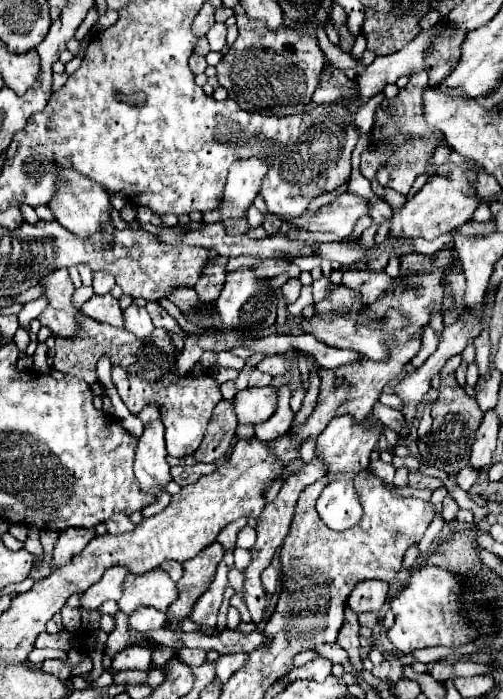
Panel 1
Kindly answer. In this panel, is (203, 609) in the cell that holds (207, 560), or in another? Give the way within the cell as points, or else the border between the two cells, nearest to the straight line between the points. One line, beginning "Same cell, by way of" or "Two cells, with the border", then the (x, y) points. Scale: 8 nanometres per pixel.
Two cells, with the border (187, 617), (188, 613), (192, 610), (193, 604), (212, 584), (217, 568), (222, 561)

